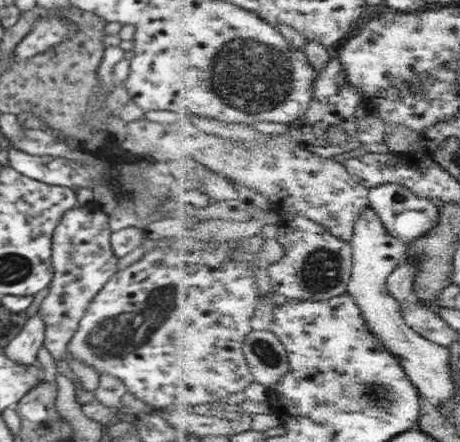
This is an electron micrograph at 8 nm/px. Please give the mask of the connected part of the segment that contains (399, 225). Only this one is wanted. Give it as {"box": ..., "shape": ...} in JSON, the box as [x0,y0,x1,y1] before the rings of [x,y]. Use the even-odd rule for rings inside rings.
{"box":[371,184,442,243],"shape":[[[384,184],[371,189],[371,206],[378,212],[378,216],[384,220],[388,230],[404,240],[413,243],[419,238],[426,237],[440,224],[442,212],[440,207],[428,197],[418,196],[414,190],[410,190],[404,184]]]}

